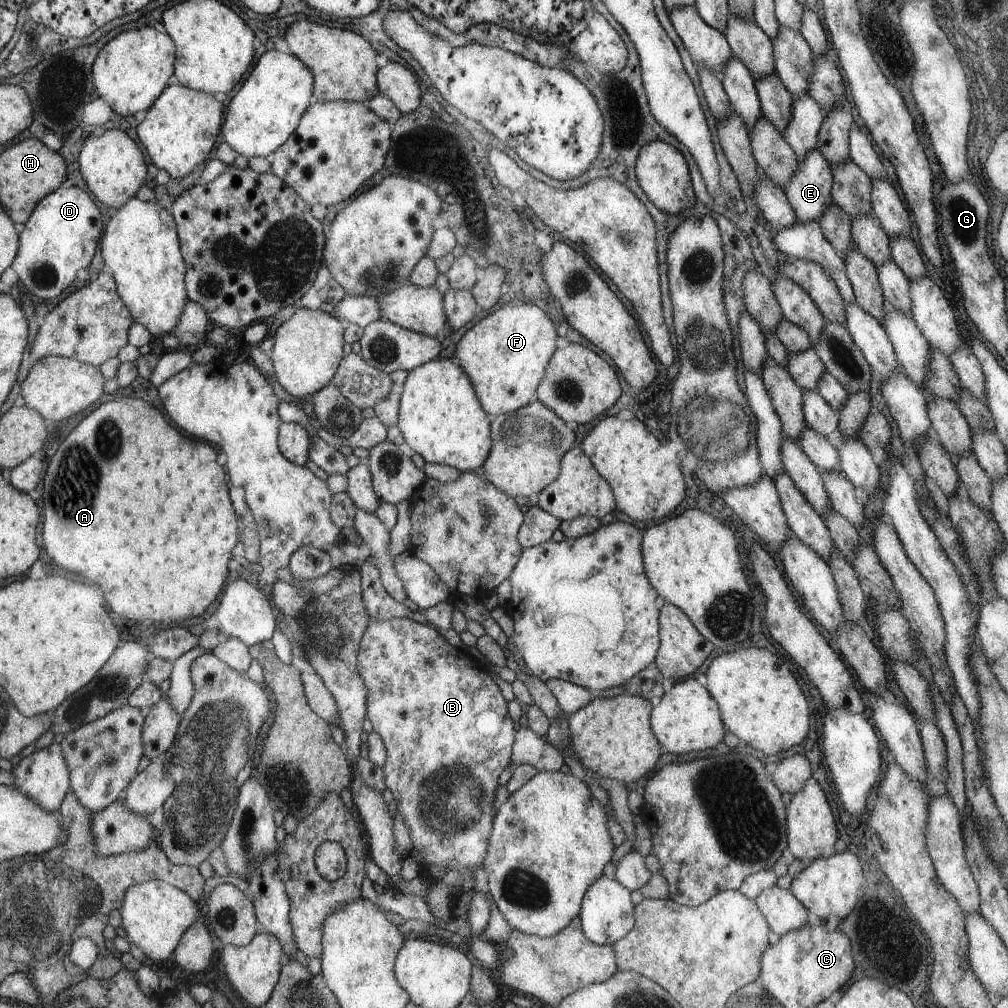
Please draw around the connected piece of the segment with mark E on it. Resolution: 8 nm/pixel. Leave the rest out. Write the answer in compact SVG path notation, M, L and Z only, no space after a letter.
M818 150L810 151L804 160L799 161L797 171L794 172L790 184L784 189L798 221L819 222L819 218L827 211L827 207L833 204L831 169L828 161Z

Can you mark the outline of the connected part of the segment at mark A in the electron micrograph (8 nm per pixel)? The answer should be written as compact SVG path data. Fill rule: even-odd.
M130 397L116 398L100 404L96 410L90 412L73 430L66 436L66 440L60 444L58 452L52 456L48 472L42 482L42 504L44 504L44 548L46 556L52 558L54 565L75 572L85 582L100 582L104 588L104 598L108 601L108 608L112 612L118 612L120 616L126 616L128 620L142 623L144 620L152 620L154 625L170 620L172 625L196 618L206 612L206 608L222 594L224 580L228 576L228 562L230 552L238 544L238 526L236 526L236 514L232 510L232 502L228 498L228 486L226 486L226 472L216 462L216 452L206 441L192 440L184 434L180 434L174 426L170 426L164 420L164 414L142 399Z

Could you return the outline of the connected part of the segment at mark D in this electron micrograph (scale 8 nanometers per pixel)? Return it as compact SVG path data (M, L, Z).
M79 187L58 188L52 194L42 200L32 211L30 218L21 226L20 233L20 250L18 258L12 264L14 272L19 276L19 285L22 290L28 292L34 299L39 302L52 300L59 297L68 286L74 286L72 282L76 280L76 274L80 268L86 268L92 260L92 256L98 250L100 238L102 238L102 214L90 194L86 194Z

